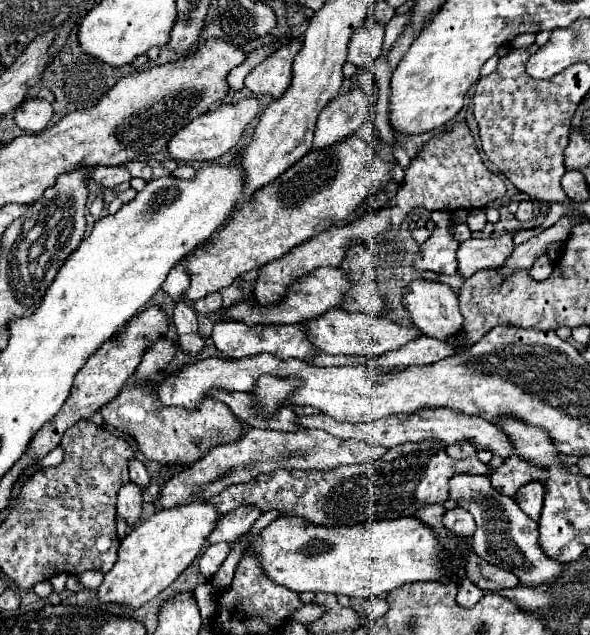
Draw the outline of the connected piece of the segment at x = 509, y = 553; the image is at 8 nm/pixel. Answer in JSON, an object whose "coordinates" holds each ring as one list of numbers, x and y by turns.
{"coordinates":[[464,472,454,474,450,478,448,498,456,502,460,508,468,510,476,520,476,532,472,536,474,552,482,560,516,574,522,586,544,586,548,582,554,582,570,566,570,564,560,564,558,560,552,560,544,554,538,540,538,524,526,512,520,510,514,498,494,490,488,478,472,476]]}

